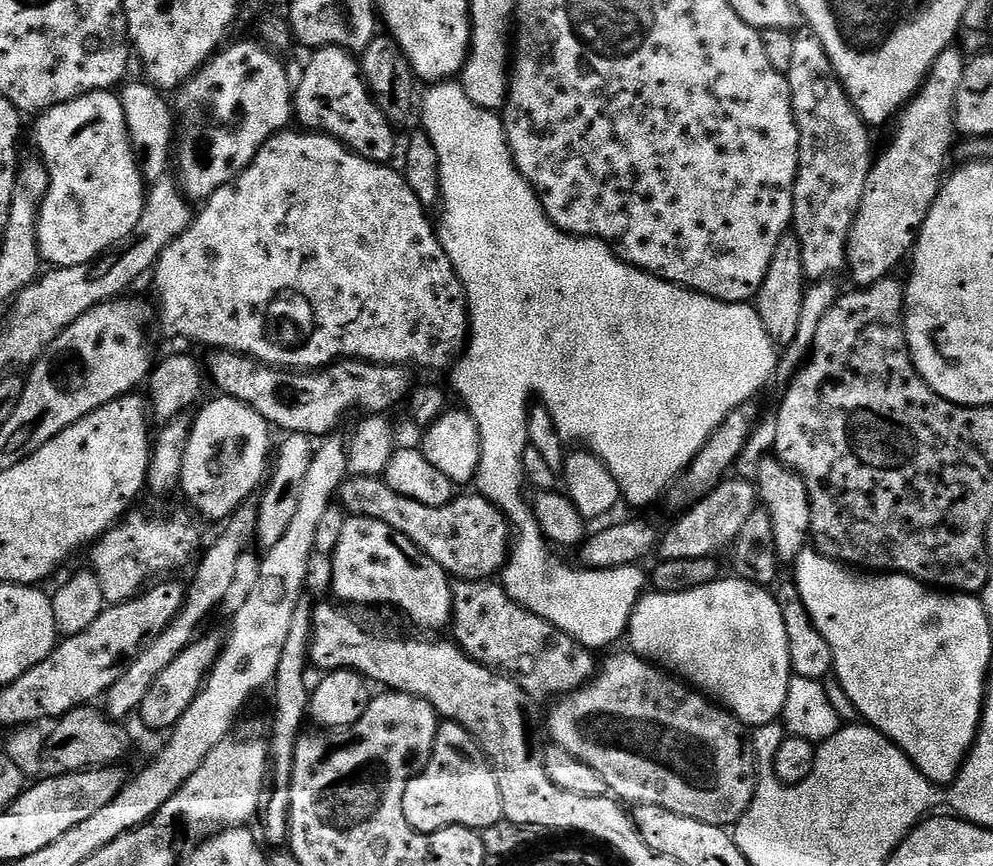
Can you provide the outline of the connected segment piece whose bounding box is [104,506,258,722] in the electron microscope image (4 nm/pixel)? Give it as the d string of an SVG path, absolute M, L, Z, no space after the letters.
M241 506L232 516L229 516L224 528L220 532L220 537L209 543L203 554L199 557L195 565L196 572L192 582L187 585L182 610L178 618L174 620L154 640L150 647L142 652L131 664L126 674L118 678L114 686L105 693L104 705L105 713L114 722L122 722L130 718L140 707L140 703L145 700L149 693L150 686L154 684L154 679L166 666L170 664L182 652L189 647L199 633L198 628L211 616L212 612L227 598L231 592L236 578L240 572L240 559L244 556L244 551L248 548L248 543L256 540L256 527L258 526L258 507Z

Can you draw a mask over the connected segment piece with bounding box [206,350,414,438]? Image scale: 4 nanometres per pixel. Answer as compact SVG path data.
M216 350L211 353L212 357L206 360L206 372L216 383L217 393L223 394L229 400L237 400L246 406L250 406L268 421L273 429L285 428L285 433L297 432L303 436L313 438L328 438L332 432L352 411L357 408L360 414L388 414L391 408L396 408L400 403L407 401L414 391L412 376L407 367L395 364L369 364L366 360L337 360L329 364L327 368L313 370L311 372L297 372L283 368L269 368L267 364L244 356L241 352L229 352Z

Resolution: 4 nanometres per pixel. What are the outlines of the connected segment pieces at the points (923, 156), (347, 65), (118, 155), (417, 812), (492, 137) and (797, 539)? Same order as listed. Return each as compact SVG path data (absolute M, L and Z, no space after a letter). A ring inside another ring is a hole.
M953 46L938 54L922 86L912 95L912 101L896 113L891 125L892 133L888 136L888 145L881 152L879 149L878 155L872 161L872 169L866 178L866 190L862 194L862 202L858 206L858 214L854 218L854 226L848 239L846 272L847 275L852 275L852 280L856 283L853 285L857 289L869 288L872 284L889 279L893 275L892 268L909 259L916 237L920 235L940 193L940 185L946 176L944 163L947 162L948 156L950 160L958 140L956 99L958 86L962 86L965 63L965 53L959 47Z
M326 46L311 53L300 80L294 84L294 116L299 127L341 140L350 151L375 164L388 164L396 152L397 129L376 105L360 70L360 61L344 48Z
M115 91L91 92L88 96L79 96L77 100L71 100L65 104L59 104L48 109L47 112L39 113L36 124L36 144L40 147L39 159L44 161L50 174L50 190L44 205L40 207L39 242L40 258L45 265L52 268L69 268L70 266L82 266L89 264L91 260L99 260L105 252L116 247L121 240L132 235L132 231L138 226L138 222L144 213L146 201L146 181L140 174L140 165L135 152L132 151L132 139L128 137L126 126L126 114L122 110L122 102Z
M441 723L436 731L434 750L430 754L430 762L422 771L417 772L406 786L406 794L402 794L402 814L406 814L406 822L419 832L437 832L443 828L475 828L481 830L494 826L504 819L502 810L502 790L498 790L498 778L493 770L484 749L476 739L460 724Z
M443 82L433 83L429 87L428 93L423 93L422 96L422 116L424 112L424 128L423 131L430 138L430 142L434 142L434 148L438 150L440 162L440 195L442 197L442 209L444 208L444 217L441 218L440 224L438 220L438 235L440 237L440 245L446 250L446 254L450 258L450 262L454 266L454 270L458 274L458 278L462 282L464 292L468 296L468 319L470 321L470 339L467 348L464 350L463 356L456 361L454 367L451 369L452 388L460 395L460 400L463 407L474 418L474 422L478 426L478 434L480 435L480 470L476 473L474 481L479 495L485 496L490 502L494 502L501 508L505 516L515 517L516 512L516 476L518 480L518 473L521 471L520 460L524 456L524 451L530 446L528 442L528 409L532 395L537 392L540 395L539 403L543 407L550 410L550 414L554 418L554 426L560 432L560 435L567 438L569 441L581 440L583 447L592 455L598 456L604 465L610 470L610 474L614 474L614 482L618 482L620 487L620 494L623 503L626 505L633 504L636 508L644 508L647 504L652 504L656 499L663 497L668 489L676 483L676 477L688 467L688 463L693 460L700 451L706 446L708 435L716 429L730 415L731 412L738 406L742 406L750 399L759 397L759 392L763 390L768 384L768 379L776 372L776 352L778 352L777 345L772 343L770 334L766 334L766 326L762 326L762 318L758 318L755 307L751 303L747 304L727 304L721 300L715 300L709 296L703 296L701 292L694 292L690 288L683 288L680 284L672 284L668 280L660 280L657 276L652 276L648 272L642 271L640 268L635 268L632 264L627 264L625 260L620 259L611 248L602 240L593 240L587 236L570 236L568 233L562 231L552 223L550 217L544 213L544 208L540 204L540 199L536 197L536 192L532 189L532 185L528 183L527 178L520 173L516 168L515 159L508 147L507 135L504 132L503 119L496 112L486 110L482 106L478 106L472 99L464 93L464 85L460 82Z
M769 458L757 466L754 483L758 489L759 503L771 514L777 558L781 565L795 565L798 554L809 547L812 534L812 511L806 482L793 468L786 467L780 460Z

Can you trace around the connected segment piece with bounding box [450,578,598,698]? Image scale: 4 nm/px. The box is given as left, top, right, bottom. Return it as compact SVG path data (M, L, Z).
M492 578L461 580L453 583L450 632L453 632L451 635L455 643L459 644L473 660L477 660L487 668L499 669L525 694L533 698L539 698L539 696L559 698L567 693L576 692L589 683L598 671L598 660L592 657L595 656L593 649L588 648L585 644L580 644L570 634L558 630L558 626L546 622L546 618L528 611L517 600L512 600L508 591L504 589L503 583Z

